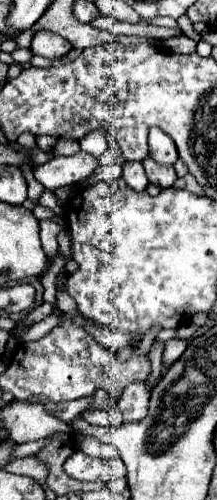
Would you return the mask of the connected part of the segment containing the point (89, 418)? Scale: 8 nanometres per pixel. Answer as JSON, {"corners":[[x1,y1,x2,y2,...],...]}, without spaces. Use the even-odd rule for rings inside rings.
{"corners":[[94,410,94,412,84,412,84,420,96,426,110,426,110,416,106,410]]}

